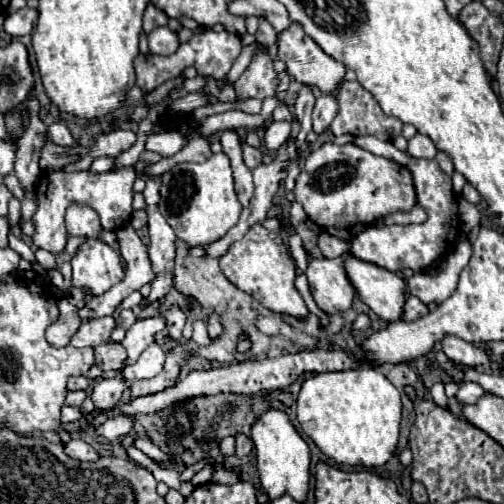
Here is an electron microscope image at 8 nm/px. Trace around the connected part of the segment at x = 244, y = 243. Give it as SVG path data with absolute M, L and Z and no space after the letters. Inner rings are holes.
M255 224L241 240L237 240L237 244L233 244L233 248L229 248L225 256L221 256L219 266L231 284L251 294L267 310L287 314L295 320L307 320L309 310L299 290L295 288L295 262L289 254L289 248L283 238L269 232L261 224Z

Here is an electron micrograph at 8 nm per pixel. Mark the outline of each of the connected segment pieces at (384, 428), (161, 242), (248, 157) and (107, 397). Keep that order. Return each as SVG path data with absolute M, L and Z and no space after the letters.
M361 366L307 378L297 400L297 420L317 448L337 464L377 468L397 450L401 408L399 390L377 368Z
M147 176L147 188L143 196L149 214L149 236L151 236L149 258L153 260L153 270L155 270L155 280L151 282L151 294L149 294L151 304L163 300L163 296L171 288L171 268L173 268L175 240L177 240L173 228L167 224L165 216L161 214L159 188L161 188L161 180L157 176Z
M243 144L243 160L245 160L249 170L255 170L257 166L263 164L263 154L259 148L251 148L251 146Z
M119 376L111 378L111 380L99 380L91 392L91 400L93 400L95 408L109 410L109 408L117 406L121 402L121 394L127 386L129 386L129 382Z

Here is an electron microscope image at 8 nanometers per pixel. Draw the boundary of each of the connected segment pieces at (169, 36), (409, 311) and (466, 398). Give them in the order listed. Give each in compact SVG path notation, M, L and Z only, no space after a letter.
M155 28L149 34L149 50L157 56L171 56L179 48L179 38L169 28Z
M409 296L405 302L405 322L419 320L429 314L429 308L425 302L421 302L417 296Z
M465 382L457 392L457 400L463 404L475 404L481 396L483 396L483 388L475 382Z

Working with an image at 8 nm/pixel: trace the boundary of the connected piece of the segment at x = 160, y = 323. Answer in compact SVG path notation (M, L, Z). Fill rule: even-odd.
M155 306L147 308L141 318L127 330L125 340L121 342L121 346L127 352L125 364L135 364L139 354L151 344L155 342L157 336L165 334L165 320L161 320L161 314L157 312Z

